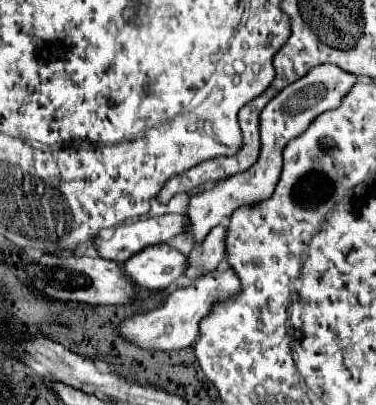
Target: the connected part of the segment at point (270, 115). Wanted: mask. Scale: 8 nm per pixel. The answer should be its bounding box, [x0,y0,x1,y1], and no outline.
[187,64,357,242]

